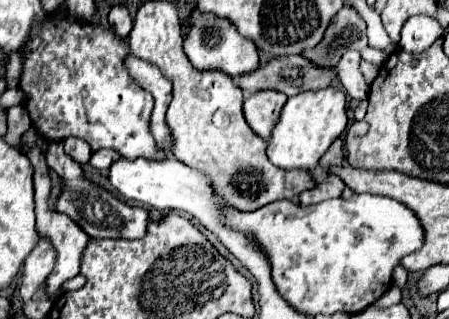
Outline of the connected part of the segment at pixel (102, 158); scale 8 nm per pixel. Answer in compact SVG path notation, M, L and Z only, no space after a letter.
M100 149L100 151L92 153L90 165L92 165L94 169L100 169L100 171L102 171L102 169L108 169L110 163L114 163L118 157L120 157L120 155L118 155L116 151L112 151L112 149Z

